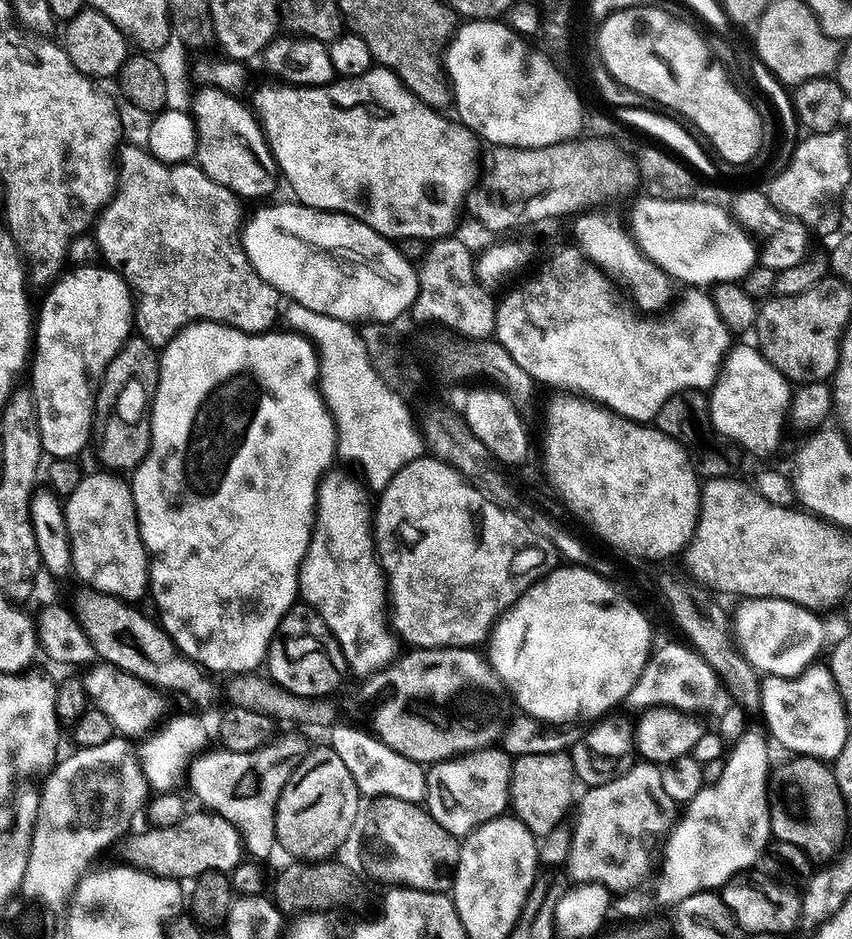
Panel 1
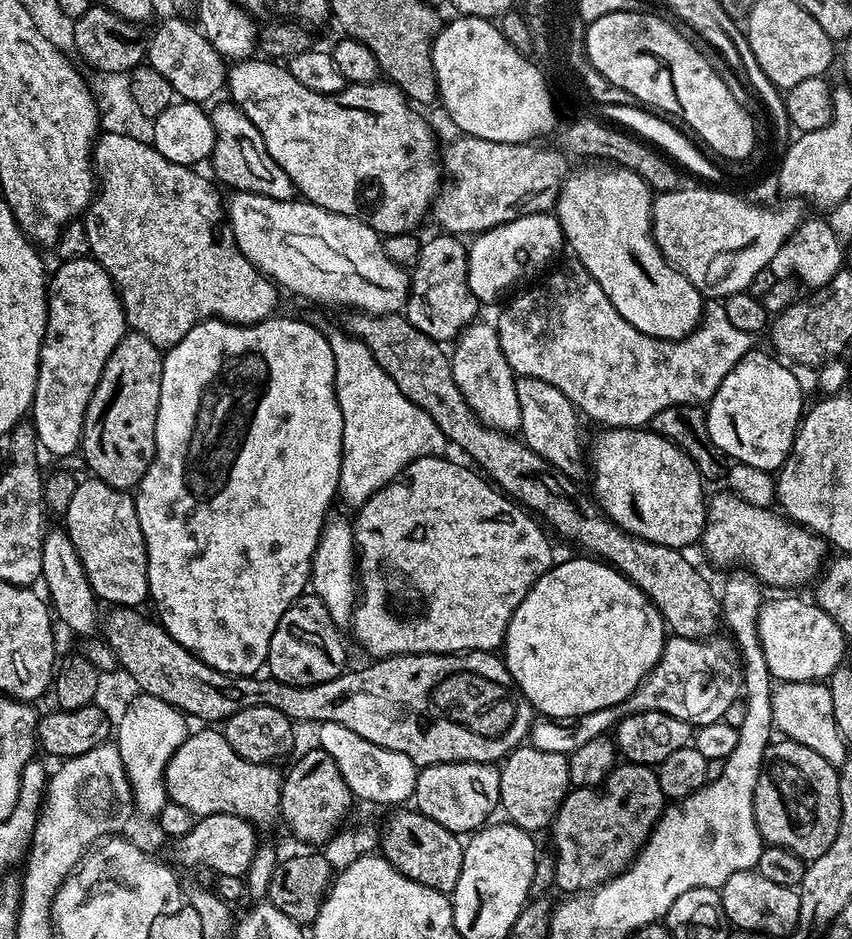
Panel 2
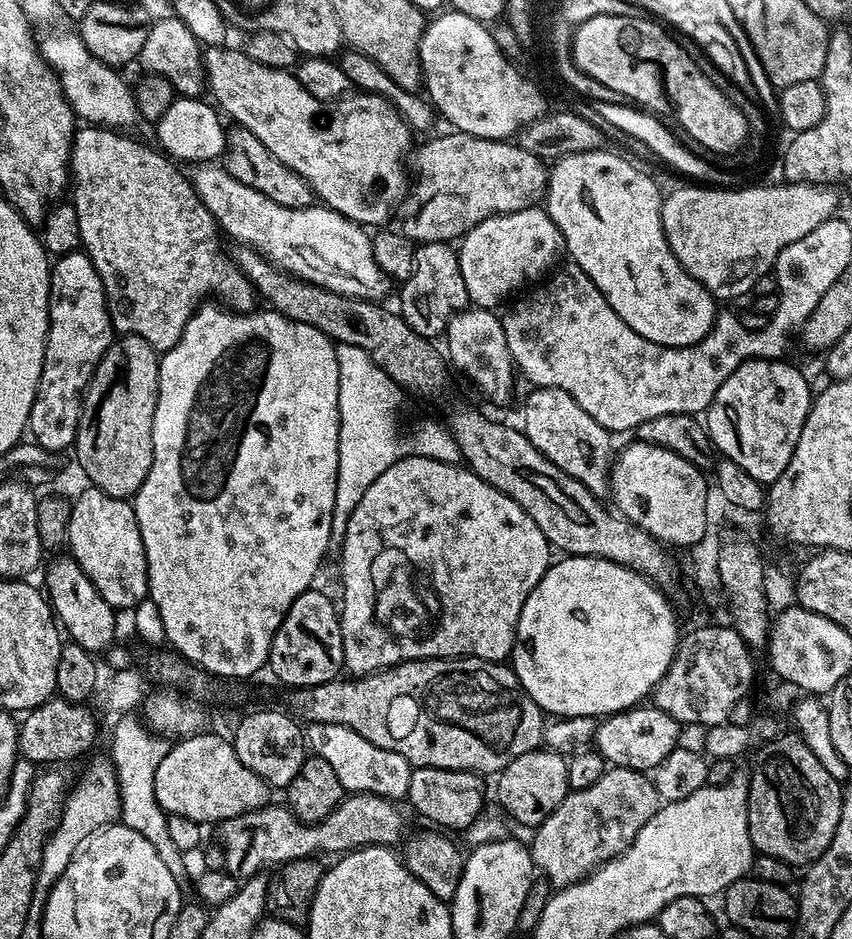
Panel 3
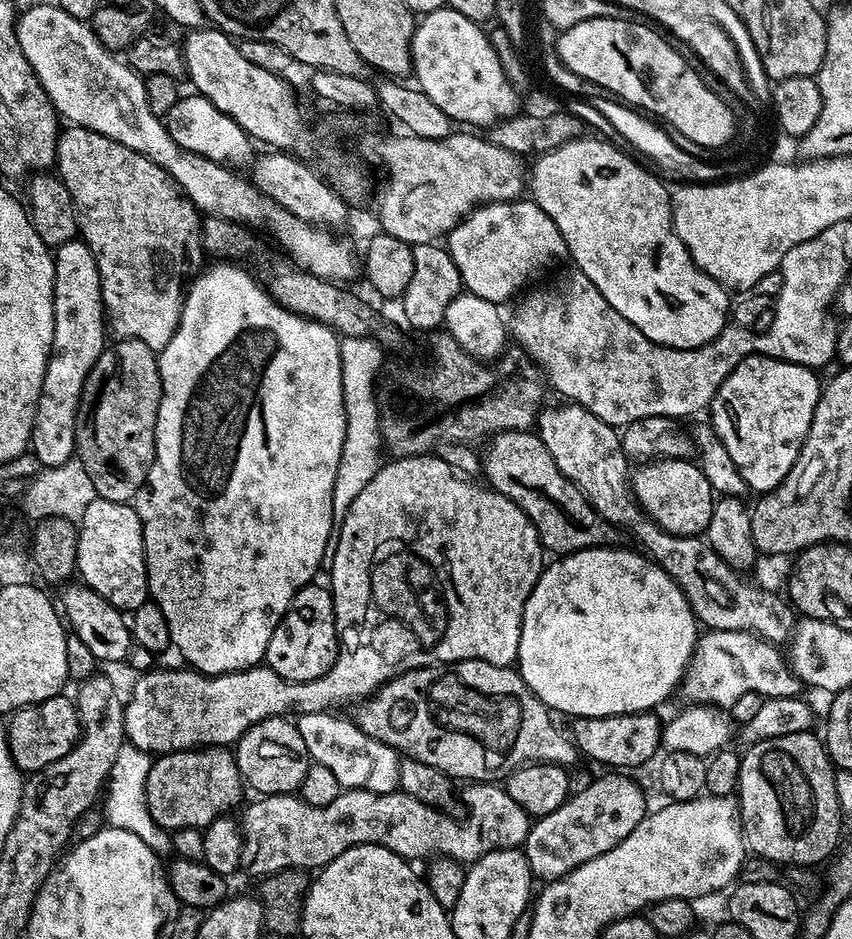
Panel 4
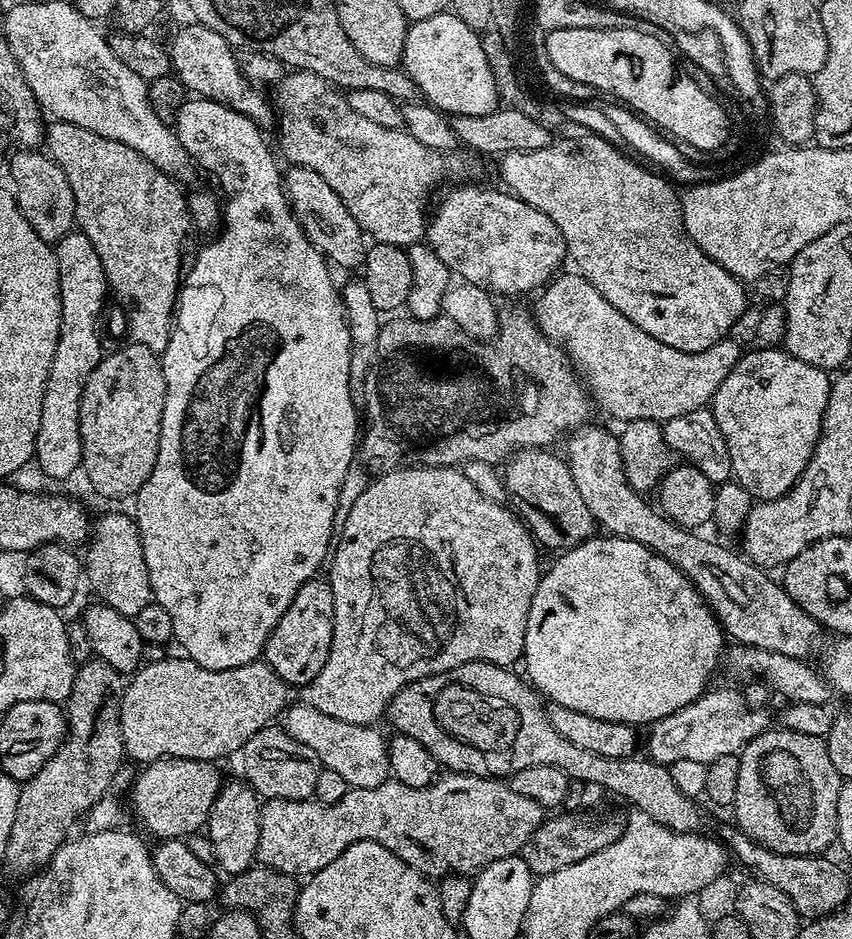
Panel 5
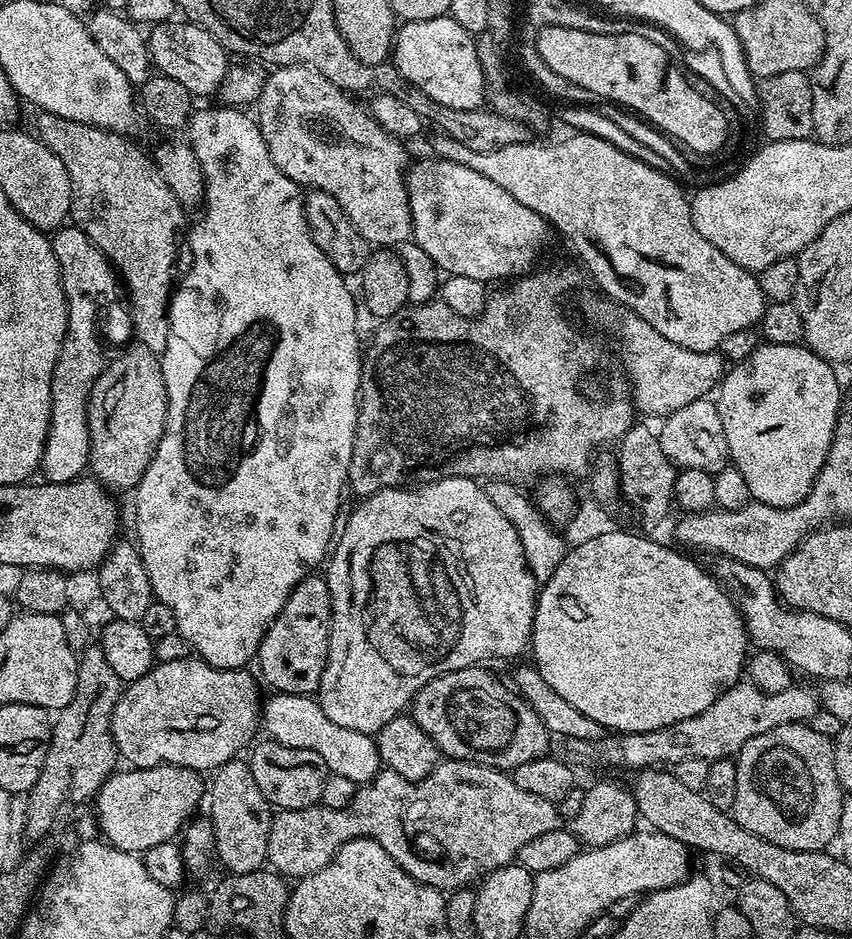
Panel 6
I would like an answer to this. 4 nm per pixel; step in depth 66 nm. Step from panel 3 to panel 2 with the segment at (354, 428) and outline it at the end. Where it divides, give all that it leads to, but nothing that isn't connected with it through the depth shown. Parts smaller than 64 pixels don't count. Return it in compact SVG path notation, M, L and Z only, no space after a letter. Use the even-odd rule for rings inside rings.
M343 330L327 333L330 350L334 350L334 366L336 367L336 401L342 410L342 462L340 463L339 499L344 499L344 504L351 510L358 510L370 499L379 488L385 488L391 480L403 472L410 462L427 456L444 456L449 451L448 440L442 434L438 422L426 414L378 366L378 362L370 354L370 350L361 340L355 340Z

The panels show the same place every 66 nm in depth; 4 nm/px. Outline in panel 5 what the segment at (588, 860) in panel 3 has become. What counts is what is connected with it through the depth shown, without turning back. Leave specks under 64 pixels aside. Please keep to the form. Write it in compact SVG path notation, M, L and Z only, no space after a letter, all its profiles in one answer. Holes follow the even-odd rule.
M585 814L549 815L540 823L538 830L530 834L522 853L526 866L530 866L533 877L539 878L546 874L554 874L554 870L562 870L566 866L574 866L574 862L582 862L582 858L590 858L590 854L598 854L610 842L623 836L625 825L616 820L604 820L595 824Z

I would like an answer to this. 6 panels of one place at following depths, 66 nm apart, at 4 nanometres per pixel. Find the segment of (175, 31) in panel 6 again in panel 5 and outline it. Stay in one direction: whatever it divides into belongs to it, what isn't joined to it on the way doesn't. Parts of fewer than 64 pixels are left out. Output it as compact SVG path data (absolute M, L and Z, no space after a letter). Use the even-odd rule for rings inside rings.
M189 23L185 28L177 30L176 37L170 43L172 72L176 79L189 93L205 100L216 100L219 104L246 114L246 118L255 124L267 125L267 120L274 116L273 105L269 97L268 100L264 97L265 89L253 84L242 74L240 61L231 44L221 34L216 34L204 25Z

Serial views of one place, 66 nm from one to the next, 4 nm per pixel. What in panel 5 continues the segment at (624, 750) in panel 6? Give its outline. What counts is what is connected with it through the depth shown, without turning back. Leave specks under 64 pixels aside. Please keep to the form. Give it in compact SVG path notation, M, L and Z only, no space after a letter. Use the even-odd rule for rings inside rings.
M739 687L714 688L705 691L694 702L682 706L682 710L674 710L674 714L651 724L647 729L647 759L666 765L679 761L702 762L708 765L714 762L714 758L739 754L751 740L769 731L767 707L751 709Z

